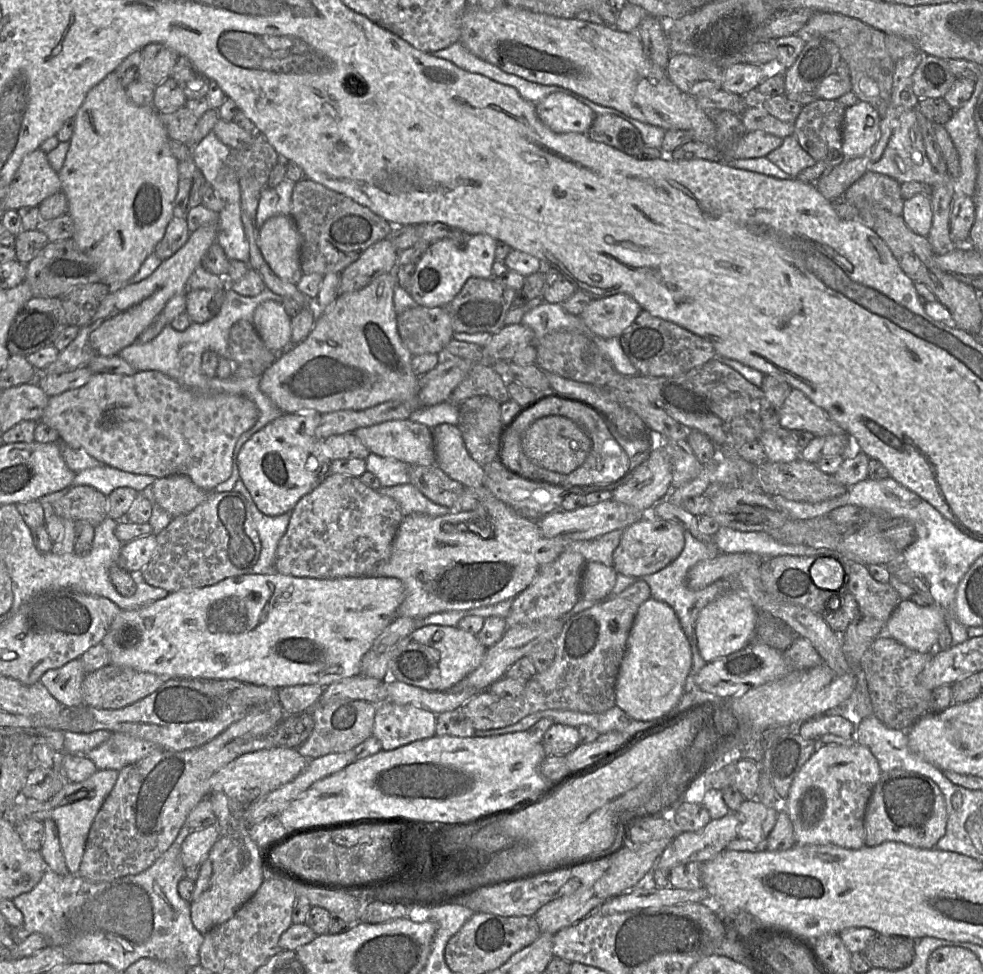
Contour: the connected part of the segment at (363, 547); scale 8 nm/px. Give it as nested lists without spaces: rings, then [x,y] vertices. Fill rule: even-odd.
[[[331,473],[315,489],[304,495],[291,510],[286,532],[280,539],[277,546],[274,569],[277,573],[283,575],[317,579],[368,576],[372,573],[376,566],[389,558],[394,537],[403,518],[401,509],[393,498],[382,495],[378,491],[367,487],[358,477]]]

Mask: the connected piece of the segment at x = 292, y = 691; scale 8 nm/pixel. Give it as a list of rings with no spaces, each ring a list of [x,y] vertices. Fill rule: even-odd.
[[[296,685],[278,688],[278,700],[286,714],[309,711],[324,692],[319,685]]]

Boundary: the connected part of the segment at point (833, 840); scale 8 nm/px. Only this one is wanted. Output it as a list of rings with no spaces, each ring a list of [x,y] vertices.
[[[855,742],[852,746],[818,745],[792,781],[782,810],[789,816],[796,845],[835,845],[860,849],[865,845],[864,817],[881,769],[870,749]]]

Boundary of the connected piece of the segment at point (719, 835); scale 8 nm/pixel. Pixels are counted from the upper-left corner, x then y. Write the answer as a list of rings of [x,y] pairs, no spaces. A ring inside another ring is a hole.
[[[735,812],[711,819],[703,828],[675,835],[662,852],[654,869],[669,871],[688,862],[705,863],[727,848],[737,837],[738,818]]]

